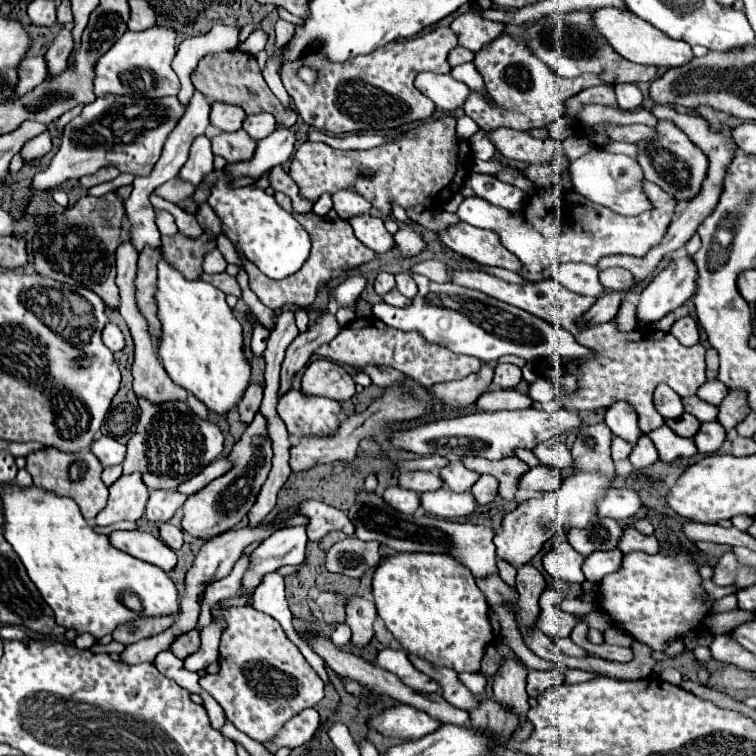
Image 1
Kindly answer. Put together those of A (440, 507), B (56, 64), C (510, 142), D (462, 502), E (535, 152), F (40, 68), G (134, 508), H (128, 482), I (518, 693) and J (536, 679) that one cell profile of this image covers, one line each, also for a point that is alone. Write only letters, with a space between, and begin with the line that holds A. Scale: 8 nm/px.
A D
B
C E
F
G H
I
J

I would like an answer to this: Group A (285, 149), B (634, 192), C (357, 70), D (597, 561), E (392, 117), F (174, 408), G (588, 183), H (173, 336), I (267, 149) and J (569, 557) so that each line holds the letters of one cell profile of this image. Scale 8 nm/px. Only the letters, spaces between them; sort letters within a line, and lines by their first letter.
A I
B G
C E
D
F
H
J

